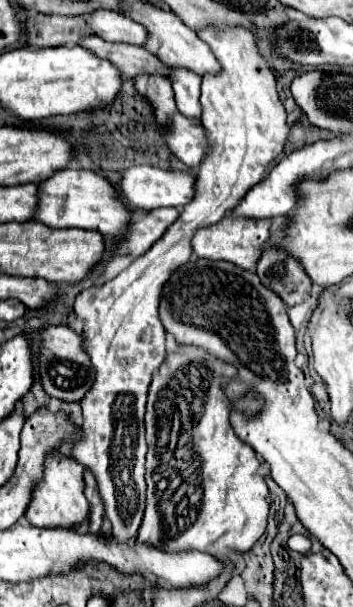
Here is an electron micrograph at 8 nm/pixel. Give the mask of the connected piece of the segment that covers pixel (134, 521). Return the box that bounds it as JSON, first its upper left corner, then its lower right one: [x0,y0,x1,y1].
[73,25,289,541]

